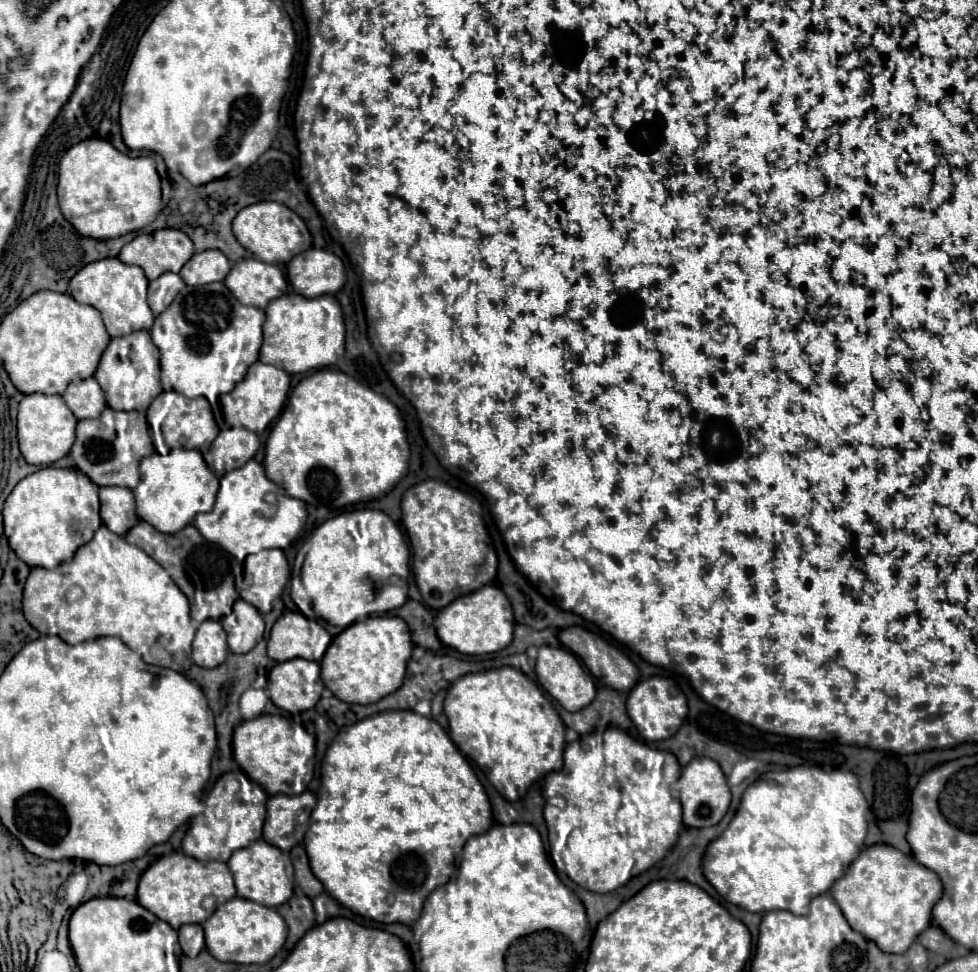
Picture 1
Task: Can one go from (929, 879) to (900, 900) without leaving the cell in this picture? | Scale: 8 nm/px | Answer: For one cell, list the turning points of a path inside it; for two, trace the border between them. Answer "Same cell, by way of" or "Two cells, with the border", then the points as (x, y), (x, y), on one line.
Same cell, by way of (920, 875)

